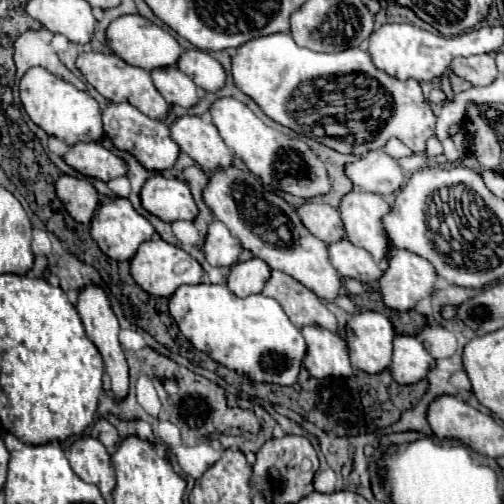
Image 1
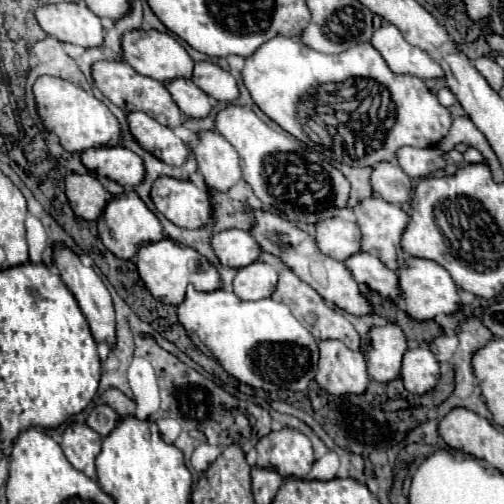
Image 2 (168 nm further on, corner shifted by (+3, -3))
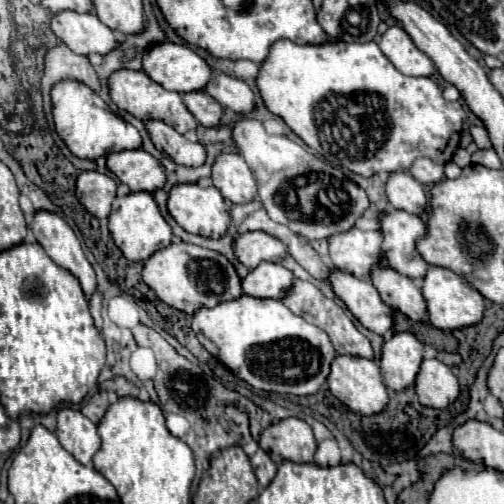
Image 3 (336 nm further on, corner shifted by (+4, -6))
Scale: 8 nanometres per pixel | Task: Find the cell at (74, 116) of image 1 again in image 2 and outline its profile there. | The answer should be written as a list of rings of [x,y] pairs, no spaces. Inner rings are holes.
[[[39,77],[33,93],[43,125],[59,137],[59,143],[65,151],[77,153],[91,147],[115,147],[121,143],[121,125],[117,117],[107,109],[105,103],[101,103],[79,85],[59,77]]]

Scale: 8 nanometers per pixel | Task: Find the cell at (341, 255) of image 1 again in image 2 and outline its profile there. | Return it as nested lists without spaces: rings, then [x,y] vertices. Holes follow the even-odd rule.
[[[357,253],[349,257],[345,265],[359,285],[377,291],[381,297],[389,297],[389,299],[403,297],[403,291],[399,287],[399,275],[387,269],[387,265],[383,265],[377,257],[369,253]]]

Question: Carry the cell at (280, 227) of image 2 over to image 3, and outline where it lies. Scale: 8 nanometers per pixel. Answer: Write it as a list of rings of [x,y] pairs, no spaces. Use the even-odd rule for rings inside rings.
[[[332,268],[328,282],[334,294],[346,304],[346,308],[364,328],[384,334],[392,326],[392,310],[380,300],[380,294],[370,280],[360,280],[348,272]]]

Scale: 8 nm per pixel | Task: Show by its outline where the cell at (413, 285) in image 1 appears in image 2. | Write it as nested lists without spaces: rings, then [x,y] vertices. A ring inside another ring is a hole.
[[[409,259],[407,265],[399,271],[401,275],[401,289],[403,289],[403,303],[405,303],[405,313],[409,313],[417,321],[431,321],[437,315],[453,315],[461,309],[461,297],[459,297],[459,287],[435,261],[427,259]]]

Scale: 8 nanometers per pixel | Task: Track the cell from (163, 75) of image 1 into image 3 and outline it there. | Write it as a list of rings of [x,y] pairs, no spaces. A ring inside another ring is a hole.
[[[204,90],[182,94],[186,108],[202,126],[218,126],[222,120],[222,106]]]

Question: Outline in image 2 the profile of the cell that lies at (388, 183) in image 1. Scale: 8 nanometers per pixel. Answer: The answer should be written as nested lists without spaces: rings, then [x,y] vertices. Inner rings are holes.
[[[379,163],[373,169],[371,175],[371,185],[373,185],[373,193],[383,197],[389,203],[401,205],[407,203],[411,199],[413,193],[413,183],[411,177],[407,177],[407,173],[403,173],[403,169],[399,167],[399,163]]]

